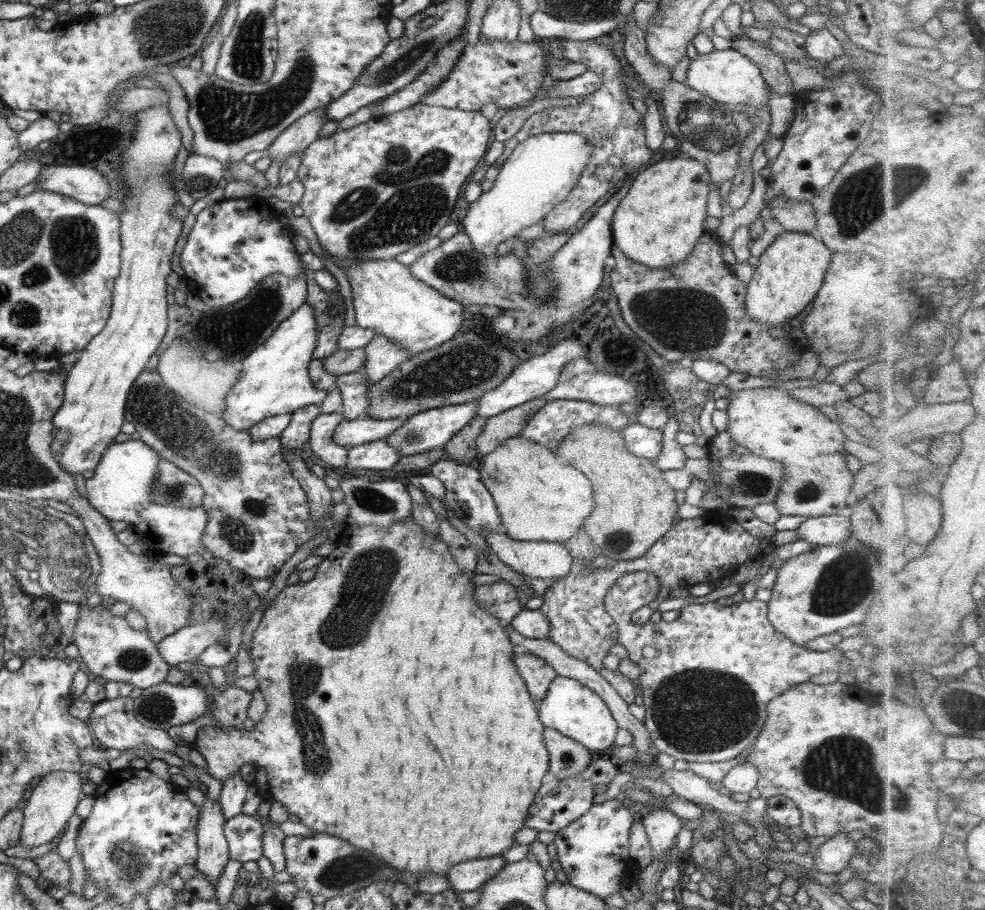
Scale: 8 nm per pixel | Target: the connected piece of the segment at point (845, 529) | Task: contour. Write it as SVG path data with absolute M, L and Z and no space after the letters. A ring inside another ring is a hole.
M842 515L808 517L800 523L798 538L816 546L839 545L852 534L850 520Z

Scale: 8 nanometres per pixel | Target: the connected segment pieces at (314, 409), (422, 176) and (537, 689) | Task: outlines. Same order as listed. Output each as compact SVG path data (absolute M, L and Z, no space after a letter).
M319 405L303 406L292 413L289 425L281 432L284 452L301 450L304 442L309 440L312 421L321 413Z
M418 102L414 106L399 110L394 114L374 117L366 123L318 138L312 142L303 152L301 165L297 172L297 181L304 186L303 198L299 205L304 211L303 216L310 221L324 253L338 257L338 266L341 268L340 260L348 262L363 261L364 259L394 259L397 254L402 254L406 250L428 241L428 239L438 236L440 230L451 222L452 209L456 205L462 185L470 181L471 176L483 163L487 154L486 148L488 148L488 142L490 142L492 136L493 124L494 120L484 117L480 110L478 112L466 112L460 109L444 108L443 106L428 106Z
M522 654L514 656L514 666L518 669L518 674L526 684L530 696L537 700L544 700L550 684L557 678L556 672L542 658L534 654Z

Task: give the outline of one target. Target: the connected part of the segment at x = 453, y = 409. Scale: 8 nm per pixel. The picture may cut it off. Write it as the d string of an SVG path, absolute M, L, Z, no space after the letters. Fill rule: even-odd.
M467 402L457 405L446 405L435 409L425 410L405 419L405 423L387 436L386 440L394 447L400 456L412 456L412 454L422 454L430 450L443 448L447 442L459 430L462 430L477 415L477 402Z

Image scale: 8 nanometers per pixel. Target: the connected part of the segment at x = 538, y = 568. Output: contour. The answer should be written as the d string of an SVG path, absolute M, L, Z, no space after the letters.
M486 531L483 536L499 559L524 576L543 578L548 583L565 577L572 572L574 567L573 556L569 553L566 545L544 541L519 541L508 536L506 533Z

